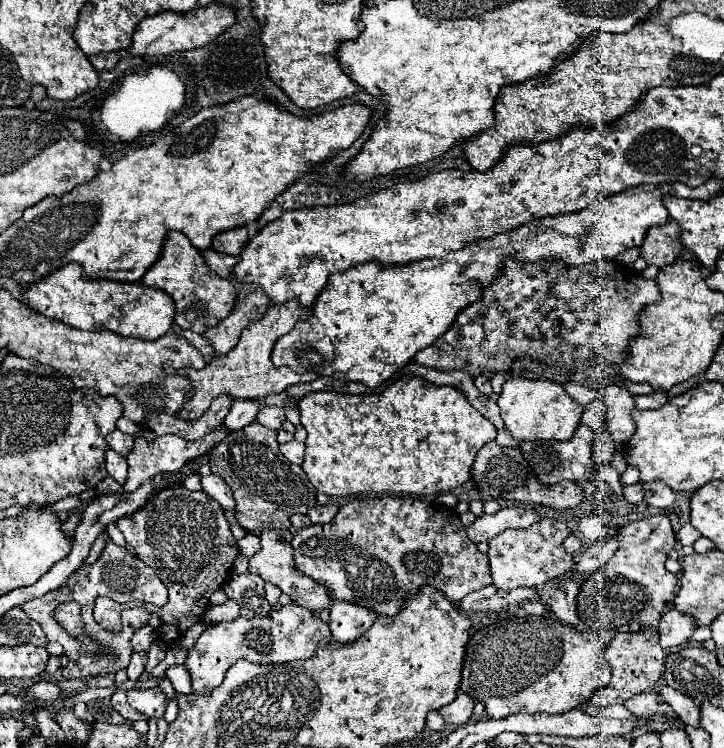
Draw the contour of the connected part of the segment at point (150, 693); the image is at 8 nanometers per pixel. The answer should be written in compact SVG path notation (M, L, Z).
M132 688L126 692L126 696L128 696L128 704L148 718L162 718L166 710L164 706L166 696L158 688L148 688L148 690Z

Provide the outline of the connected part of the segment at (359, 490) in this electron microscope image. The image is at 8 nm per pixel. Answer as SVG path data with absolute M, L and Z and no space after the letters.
M404 374L398 380L394 380L384 392L380 394L338 394L338 392L310 392L306 394L300 402L298 402L298 410L300 410L300 422L308 432L306 438L306 456L302 462L302 470L306 472L308 480L312 482L312 486L320 492L324 492L326 496L354 496L354 494L418 494L418 496L432 496L432 494L440 494L440 492L452 492L454 488L460 488L464 482L470 480L470 466L474 462L476 452L488 442L496 438L496 428L490 420L486 420L484 416L480 416L476 412L476 408L472 408L472 404L466 400L466 396L452 386L434 386L430 382L426 382L420 376L412 376L412 374Z

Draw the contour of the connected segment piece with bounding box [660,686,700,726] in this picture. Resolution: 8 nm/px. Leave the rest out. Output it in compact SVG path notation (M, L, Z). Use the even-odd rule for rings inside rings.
M670 686L660 688L660 696L664 696L664 702L690 726L700 726L700 708L690 696L684 696L682 692L676 692Z

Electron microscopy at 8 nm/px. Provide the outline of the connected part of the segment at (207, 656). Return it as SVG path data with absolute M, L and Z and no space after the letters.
M288 604L282 606L280 612L272 610L262 618L246 620L240 616L228 624L208 626L196 640L194 648L188 652L184 666L192 678L192 692L210 694L216 686L222 684L226 670L242 658L254 664L284 664L292 660L308 660L316 648L330 642L332 636L326 622L322 622L314 612L304 610L302 606Z

